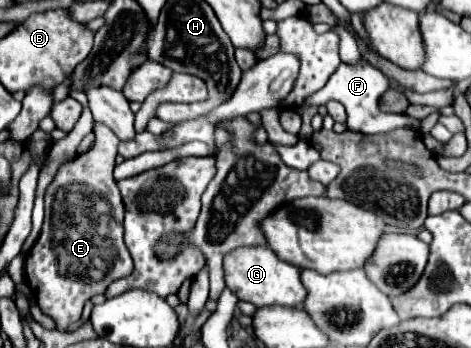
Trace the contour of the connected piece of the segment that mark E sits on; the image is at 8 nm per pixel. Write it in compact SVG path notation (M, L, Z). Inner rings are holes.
M99 122L95 124L93 132L95 132L95 144L87 152L83 152L83 154L75 156L73 160L69 160L67 164L63 164L59 168L55 180L49 184L49 188L47 188L47 224L43 226L41 236L37 238L35 246L31 248L31 252L25 260L27 284L33 290L41 312L45 316L53 318L61 332L65 332L65 328L69 324L73 324L81 318L85 302L89 298L93 298L95 294L103 294L113 280L123 278L133 270L131 254L123 242L125 208L123 208L121 194L119 194L119 188L113 178L119 140L107 126L103 126ZM99 196L103 196L105 200L111 198L111 202L97 202ZM77 206L87 206L87 208L79 214Z

